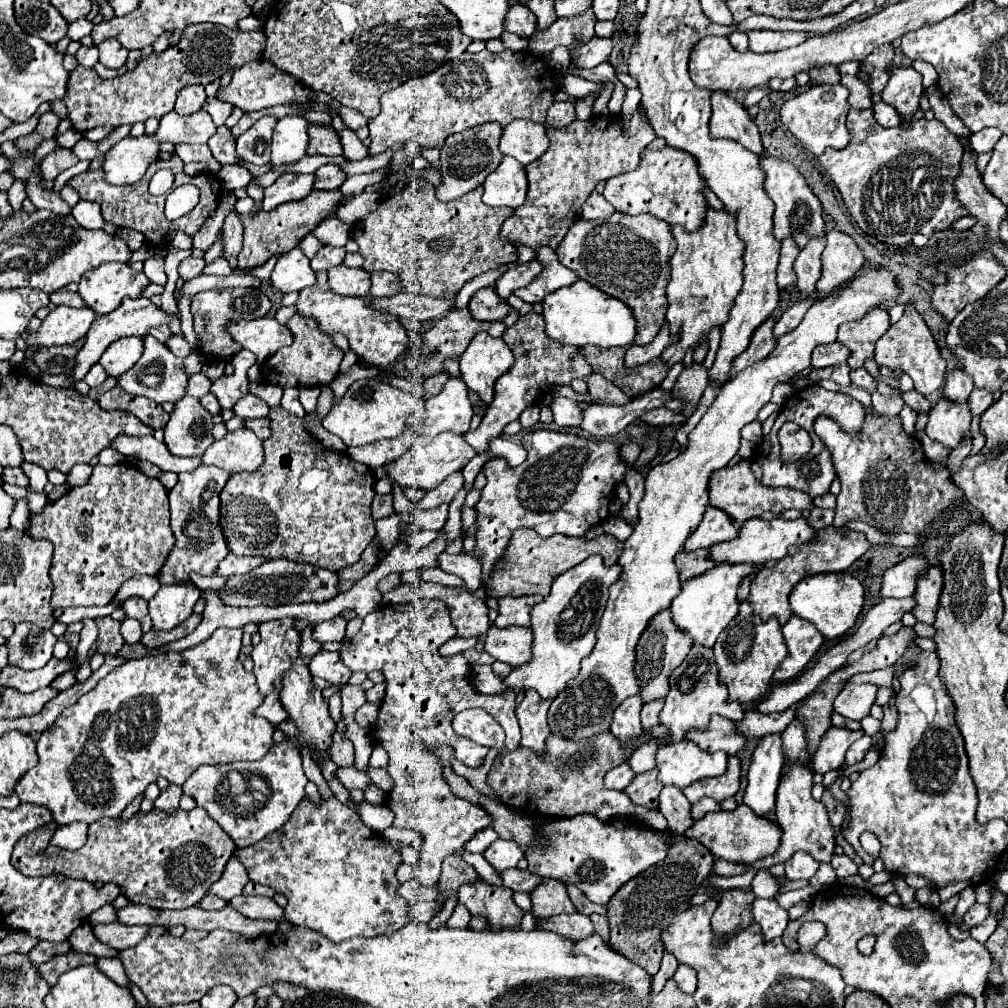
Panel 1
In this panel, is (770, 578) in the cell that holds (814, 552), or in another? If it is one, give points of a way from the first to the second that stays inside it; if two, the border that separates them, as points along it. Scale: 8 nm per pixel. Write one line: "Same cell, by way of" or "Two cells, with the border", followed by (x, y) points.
Same cell, by way of (792, 565)

